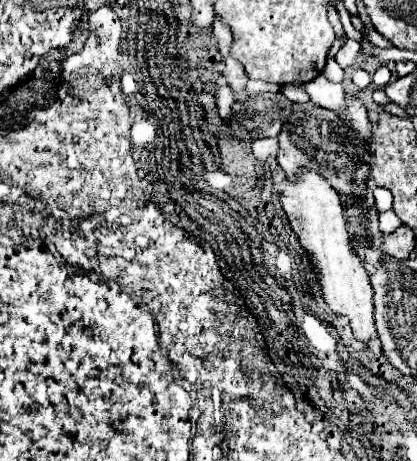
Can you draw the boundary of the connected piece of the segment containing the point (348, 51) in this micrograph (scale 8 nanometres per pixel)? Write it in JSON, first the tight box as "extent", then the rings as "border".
{"extent":[336,39,362,69],"border":[[[348,39],[342,47],[340,47],[340,51],[336,53],[336,61],[338,61],[338,65],[342,67],[342,69],[346,69],[346,67],[350,67],[352,63],[354,63],[354,59],[356,59],[356,53],[360,51],[362,47],[360,47],[360,43],[358,41],[352,41],[352,39]]]}

